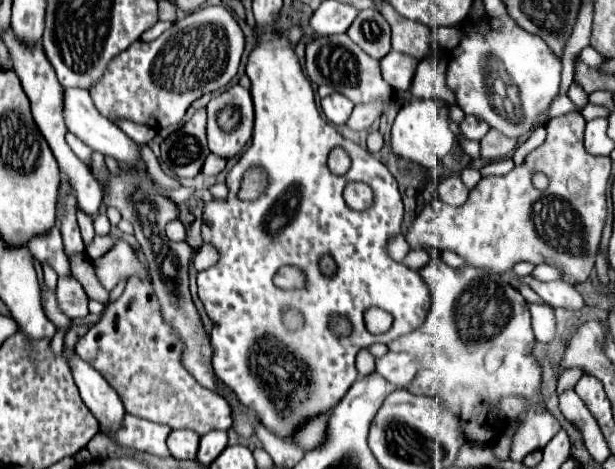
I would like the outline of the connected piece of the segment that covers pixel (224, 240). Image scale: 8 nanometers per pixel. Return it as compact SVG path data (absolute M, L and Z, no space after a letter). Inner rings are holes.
M273 31L269 39L265 37L255 45L255 49L249 53L247 75L251 79L251 97L255 105L253 141L227 173L227 199L205 205L201 229L203 241L215 245L221 253L221 259L217 265L199 271L197 285L205 311L215 325L211 331L211 343L215 349L213 367L217 377L239 397L243 405L259 413L269 431L281 439L289 439L295 427L301 427L305 419L331 411L339 399L343 399L357 379L355 355L361 347L389 343L415 331L415 327L419 327L419 323L423 323L427 317L431 299L427 299L427 285L423 279L419 279L419 273L393 261L385 251L387 241L401 233L403 221L403 203L395 177L369 151L361 149L353 141L343 139L335 127L319 115L313 87L301 69L293 43L283 35L283 31ZM333 147L343 147L353 161L353 167L343 177L331 175L327 169L327 155ZM251 165L259 165L267 171L269 187L257 201L241 201L237 199L239 179ZM351 181L363 181L373 189L373 207L365 211L353 211L345 203L343 189ZM323 253L329 253L335 259L335 277L325 277L319 271L319 257ZM281 265L297 265L303 269L307 275L305 289L283 291L275 287L273 275ZM283 307L295 307L303 313L305 327L301 331L289 331L281 323ZM369 307L379 307L393 315L393 325L387 333L373 335L367 331L363 313ZM333 313L345 315L353 323L353 333L349 337L337 337L329 331L329 317Z

